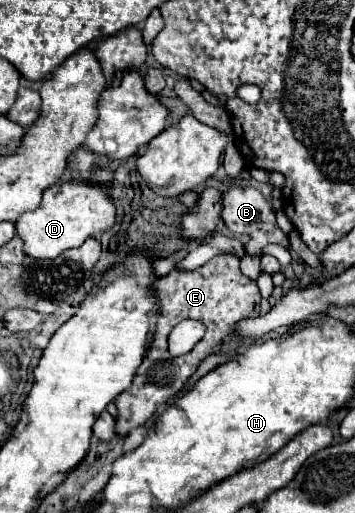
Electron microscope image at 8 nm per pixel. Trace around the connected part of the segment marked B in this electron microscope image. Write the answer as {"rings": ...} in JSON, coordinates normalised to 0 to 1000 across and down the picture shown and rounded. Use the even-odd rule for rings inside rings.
{"rings":[[[654,361],[637,368],[631,376],[631,407],[625,407],[625,427],[637,435],[637,442],[659,454],[659,458],[682,458],[693,454],[704,462],[704,470],[693,474],[693,489],[727,497],[732,485],[755,474],[789,474],[794,481],[811,481],[811,462],[789,450],[789,442],[777,439],[777,419],[761,404],[761,396],[738,384],[738,376],[721,365],[670,365]]]}

